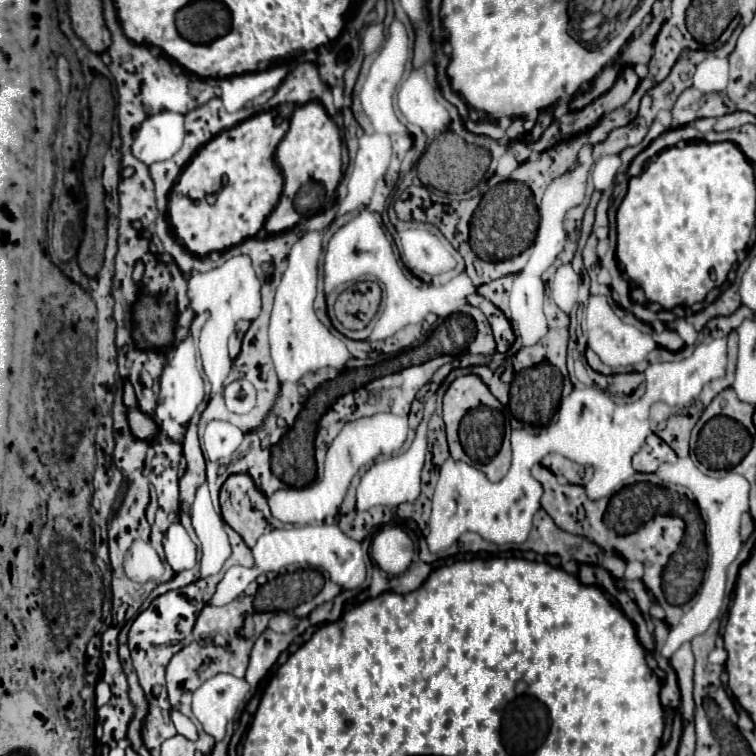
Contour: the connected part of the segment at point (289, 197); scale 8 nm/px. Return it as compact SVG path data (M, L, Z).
M310 101L310 103L298 105L294 109L292 119L290 119L290 129L276 149L276 161L278 161L278 167L280 167L282 177L284 177L284 191L280 195L278 205L274 207L270 217L266 219L264 229L268 233L286 231L288 227L294 227L302 219L302 215L294 209L294 197L296 197L296 191L300 189L302 183L316 179L326 187L328 195L332 195L340 183L340 177L342 177L340 129L332 121L332 117L326 113L324 105L320 101Z

